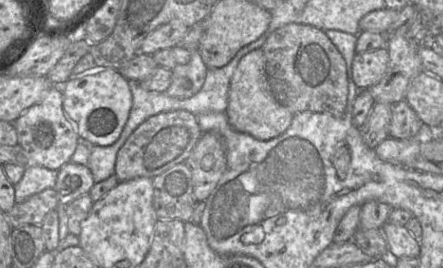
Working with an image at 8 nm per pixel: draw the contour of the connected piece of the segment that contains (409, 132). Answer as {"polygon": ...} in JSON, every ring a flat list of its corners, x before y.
{"polygon":[[405,100,391,106,389,137,410,139,422,134,424,129,418,115]]}

